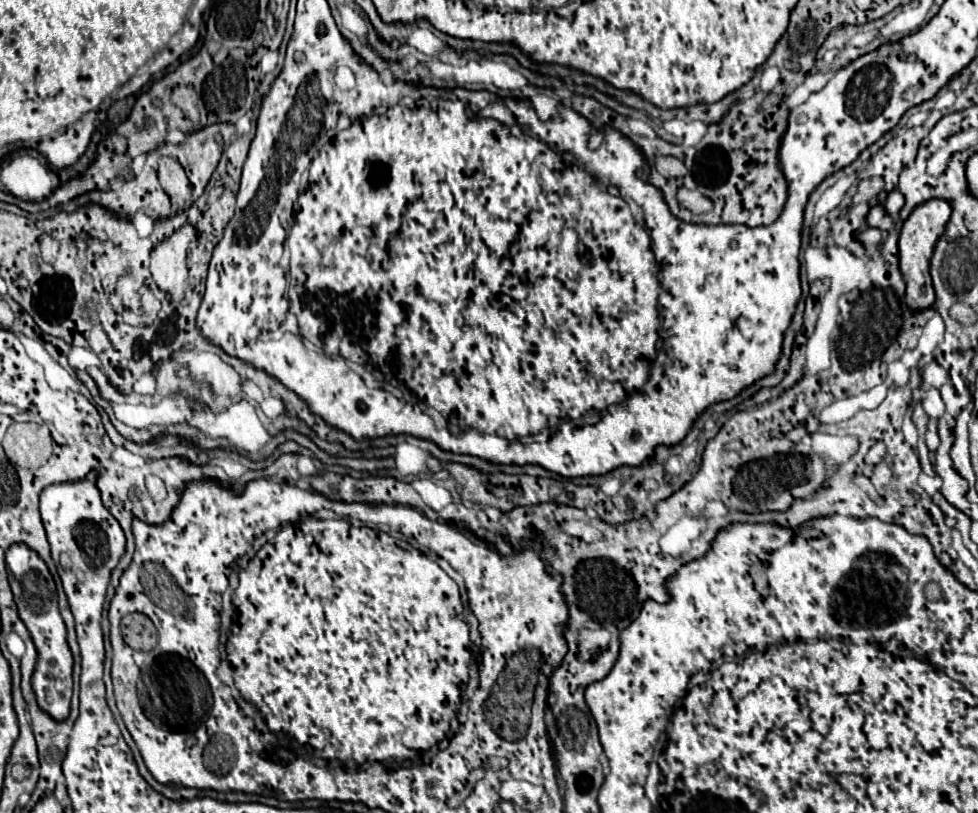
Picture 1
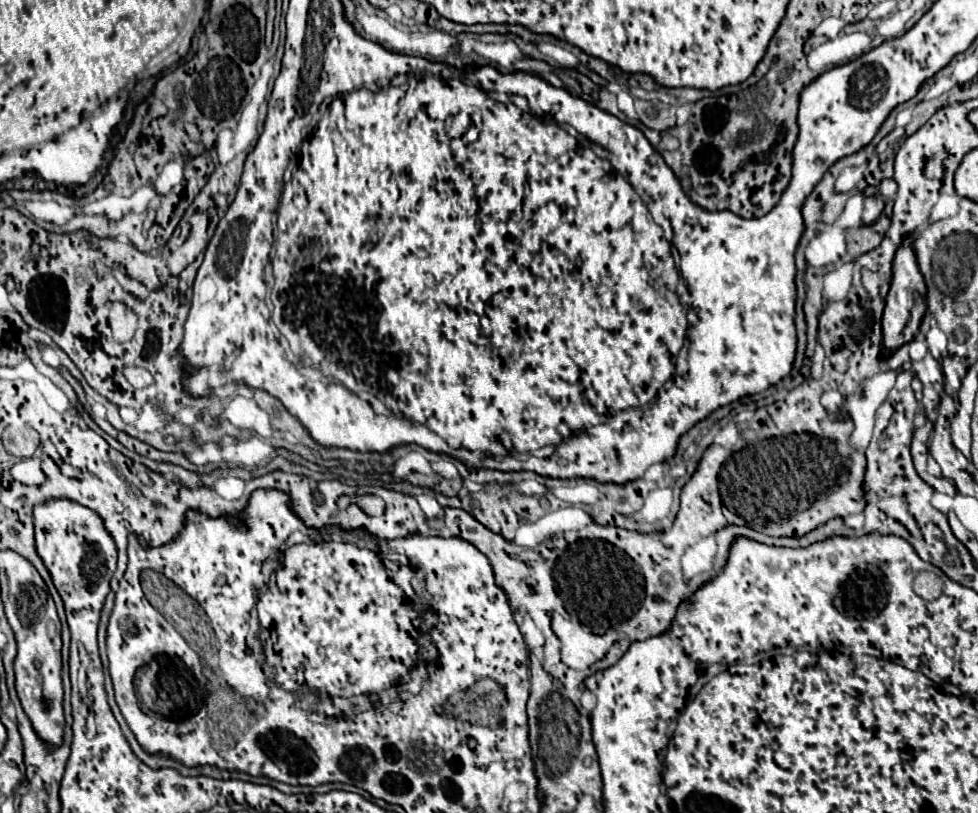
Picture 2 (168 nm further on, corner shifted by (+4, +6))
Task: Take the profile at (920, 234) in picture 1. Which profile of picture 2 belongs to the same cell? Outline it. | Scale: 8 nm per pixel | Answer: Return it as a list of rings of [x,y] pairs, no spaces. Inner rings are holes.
[[[905,238],[903,246],[897,250],[895,260],[893,260],[893,280],[891,280],[891,288],[889,288],[889,294],[885,298],[885,310],[883,310],[883,316],[881,316],[881,336],[883,336],[881,358],[891,356],[903,344],[911,342],[915,338],[915,334],[919,332],[921,318],[927,312],[927,306],[925,306],[927,288],[925,288],[923,274],[919,272],[911,244],[913,244],[913,238]]]

